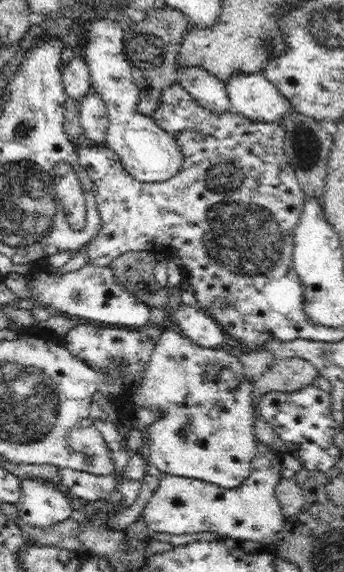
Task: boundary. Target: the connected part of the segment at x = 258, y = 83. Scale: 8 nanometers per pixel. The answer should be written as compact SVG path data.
M235 72L225 85L233 111L250 120L280 122L292 105L263 73Z

